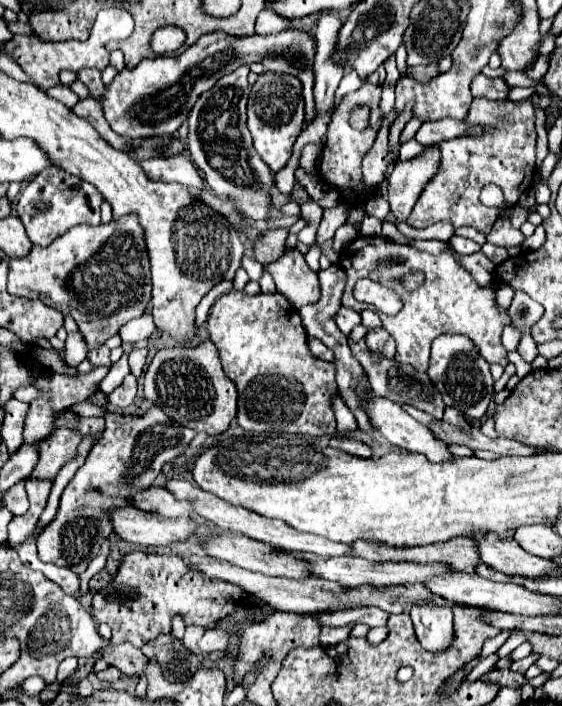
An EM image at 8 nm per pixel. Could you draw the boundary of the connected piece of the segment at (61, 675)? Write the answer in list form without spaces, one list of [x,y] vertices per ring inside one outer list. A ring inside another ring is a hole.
[[[68,657],[64,659],[57,671],[56,683],[62,683],[78,668],[78,659],[76,657]]]

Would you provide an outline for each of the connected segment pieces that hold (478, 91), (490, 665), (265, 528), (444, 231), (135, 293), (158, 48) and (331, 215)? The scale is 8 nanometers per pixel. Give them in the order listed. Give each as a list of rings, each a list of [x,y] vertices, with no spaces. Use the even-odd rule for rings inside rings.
[[[478,74],[472,80],[472,94],[486,100],[506,100],[508,98],[508,86],[500,82],[500,78],[486,78],[484,74]]]
[[[496,653],[487,656],[482,660],[478,665],[476,665],[470,674],[467,676],[469,682],[478,680],[482,675],[486,674],[489,671],[494,670],[496,662],[499,660],[499,657]]]
[[[166,480],[162,484],[164,488],[168,488],[170,494],[174,494],[176,500],[186,500],[190,502],[192,510],[202,516],[204,520],[208,522],[214,522],[218,528],[222,530],[230,530],[230,532],[236,532],[236,534],[244,534],[252,540],[258,540],[258,542],[266,542],[270,546],[276,546],[276,548],[286,548],[286,550],[304,550],[304,552],[314,552],[322,558],[332,558],[332,556],[348,556],[350,554],[350,546],[346,544],[336,544],[324,536],[316,536],[316,534],[306,534],[306,532],[298,532],[294,528],[290,528],[288,524],[280,522],[280,520],[270,520],[270,518],[264,518],[264,516],[258,516],[250,510],[244,510],[244,508],[234,508],[230,506],[228,502],[216,498],[214,494],[208,494],[204,490],[200,490],[198,486],[194,486],[194,482],[186,482],[186,480]]]
[[[388,214],[384,218],[384,222],[392,222],[404,236],[414,238],[414,240],[440,240],[440,242],[448,242],[454,236],[454,226],[448,220],[436,222],[424,230],[416,230],[412,226],[408,226],[406,222],[396,222],[396,218],[392,214]]]
[[[124,216],[118,222],[110,224],[98,224],[98,226],[74,226],[64,236],[56,238],[50,246],[40,248],[34,246],[32,252],[28,252],[24,258],[8,260],[10,272],[8,272],[8,292],[12,296],[20,298],[42,298],[52,308],[62,306],[62,314],[70,314],[80,332],[84,334],[88,348],[96,349],[103,345],[108,338],[118,334],[120,326],[130,322],[132,318],[138,318],[146,312],[150,302],[150,262],[144,246],[144,238],[140,234],[140,226],[136,216]]]
[[[164,26],[158,28],[152,36],[152,48],[156,54],[166,54],[174,52],[184,44],[184,32],[176,26]]]
[[[344,202],[336,207],[324,209],[319,225],[319,235],[316,235],[315,242],[321,245],[325,241],[333,238],[336,230],[346,222],[348,214],[349,207]]]

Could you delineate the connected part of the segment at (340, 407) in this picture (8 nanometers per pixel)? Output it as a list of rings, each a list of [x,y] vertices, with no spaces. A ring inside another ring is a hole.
[[[334,396],[334,414],[336,414],[336,422],[338,422],[338,432],[354,432],[358,428],[354,414],[350,412],[350,408],[344,404],[342,396]]]

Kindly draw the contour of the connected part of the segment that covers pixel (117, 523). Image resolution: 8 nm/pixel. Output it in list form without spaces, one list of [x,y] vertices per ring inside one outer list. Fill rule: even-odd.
[[[132,506],[116,508],[110,514],[112,532],[132,544],[162,546],[186,540],[198,528],[190,518],[164,518]]]

